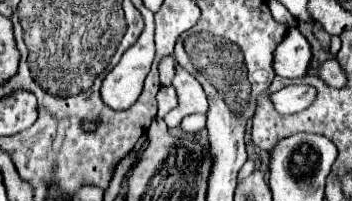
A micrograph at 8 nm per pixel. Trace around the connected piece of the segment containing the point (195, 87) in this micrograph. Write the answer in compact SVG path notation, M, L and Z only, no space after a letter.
M176 63L176 75L172 79L172 85L178 93L180 105L164 117L164 121L170 129L178 127L180 121L190 113L206 113L206 105L208 105L202 85L190 73L186 73L186 69L182 69L178 63Z

